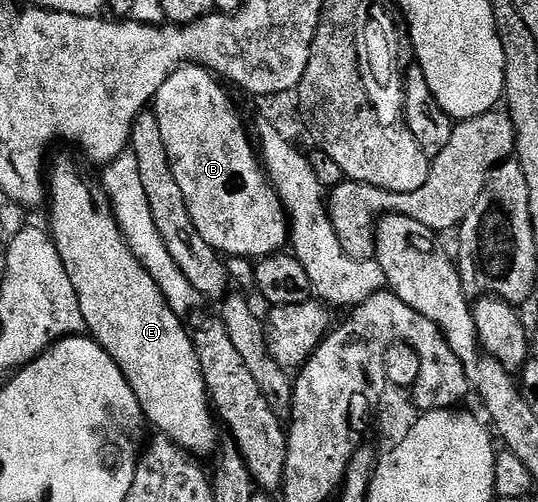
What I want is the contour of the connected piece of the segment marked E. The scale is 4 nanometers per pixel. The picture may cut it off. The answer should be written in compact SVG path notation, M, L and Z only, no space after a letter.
M60 157L53 165L51 162L46 185L50 190L50 205L52 201L52 241L58 247L66 275L70 275L70 283L74 283L74 295L78 295L78 307L82 307L86 330L92 340L104 348L114 363L118 363L122 375L126 375L126 383L130 383L142 407L147 424L151 428L153 425L157 434L169 437L178 448L197 458L207 453L215 454L218 449L218 421L208 399L193 334L184 330L185 322L168 306L146 267L142 267L138 258L128 250L126 239L112 213L112 204L108 202L108 194L84 174L83 167L72 157Z

